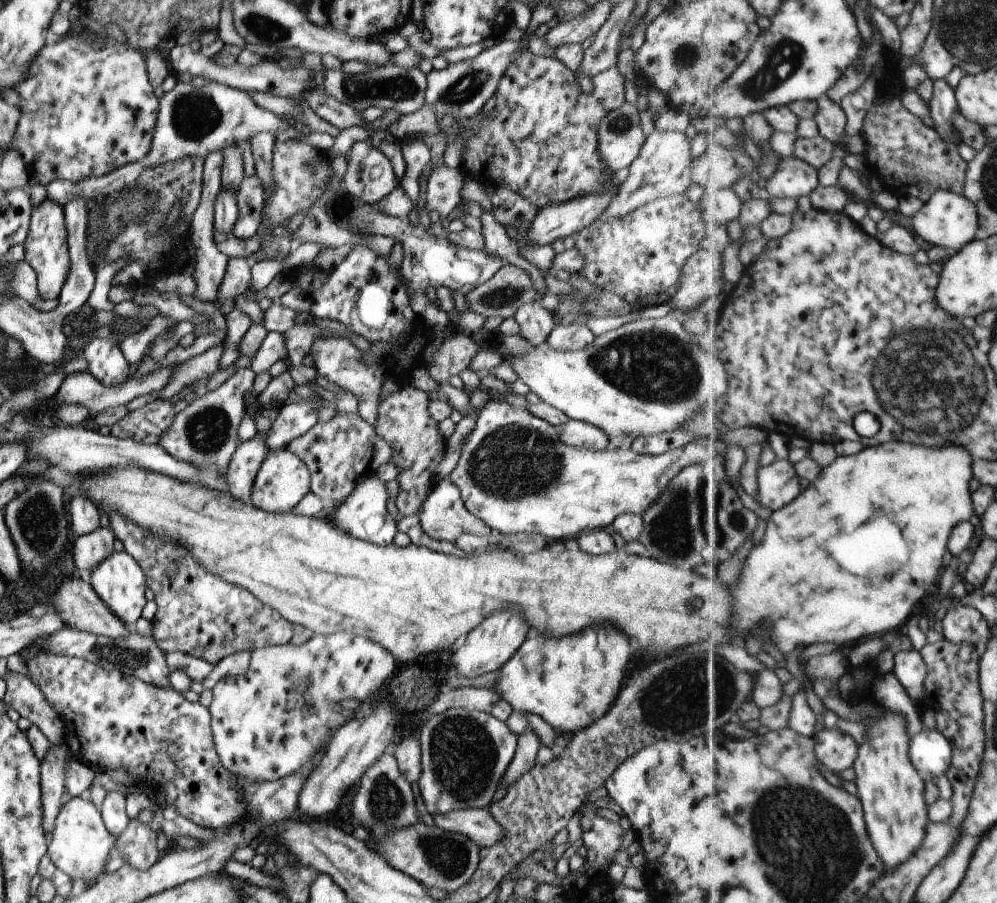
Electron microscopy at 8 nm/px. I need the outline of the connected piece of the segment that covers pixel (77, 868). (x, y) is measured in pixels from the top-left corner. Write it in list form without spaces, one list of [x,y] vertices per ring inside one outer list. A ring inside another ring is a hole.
[[[82,796],[73,797],[63,805],[54,820],[53,835],[47,853],[56,869],[68,874],[71,880],[81,879],[90,887],[103,876],[110,852],[117,847],[117,837],[108,832],[100,812],[90,799]]]

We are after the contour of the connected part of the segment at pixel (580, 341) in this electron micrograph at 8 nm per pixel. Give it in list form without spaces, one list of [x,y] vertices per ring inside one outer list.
[[[560,324],[550,332],[547,344],[555,350],[567,352],[585,348],[594,338],[594,334],[585,324]]]

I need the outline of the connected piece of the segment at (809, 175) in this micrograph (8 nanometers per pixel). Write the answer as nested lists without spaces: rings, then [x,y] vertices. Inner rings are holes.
[[[784,157],[778,172],[763,185],[771,198],[811,197],[821,186],[820,172],[802,158]]]

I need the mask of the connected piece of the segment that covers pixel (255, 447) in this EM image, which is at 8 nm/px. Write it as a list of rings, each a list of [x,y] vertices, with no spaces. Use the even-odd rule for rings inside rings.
[[[260,434],[242,442],[227,467],[228,490],[231,496],[242,502],[249,501],[254,480],[269,454],[266,438]]]

